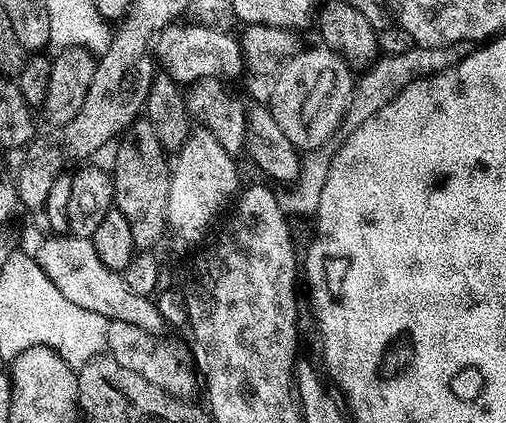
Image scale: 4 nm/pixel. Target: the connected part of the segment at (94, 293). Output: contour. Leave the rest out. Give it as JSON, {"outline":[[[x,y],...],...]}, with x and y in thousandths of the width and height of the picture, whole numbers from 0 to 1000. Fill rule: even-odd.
{"outline":[[[91,558],[75,582],[71,617],[81,638],[142,709],[142,719],[158,719],[158,728],[174,728],[174,738],[190,738],[202,752],[221,761],[253,761],[273,775],[314,783],[324,766],[320,742],[312,733],[312,714],[302,702],[287,704],[261,690],[239,643],[217,638],[190,605],[190,586],[176,563],[144,558]]]}

